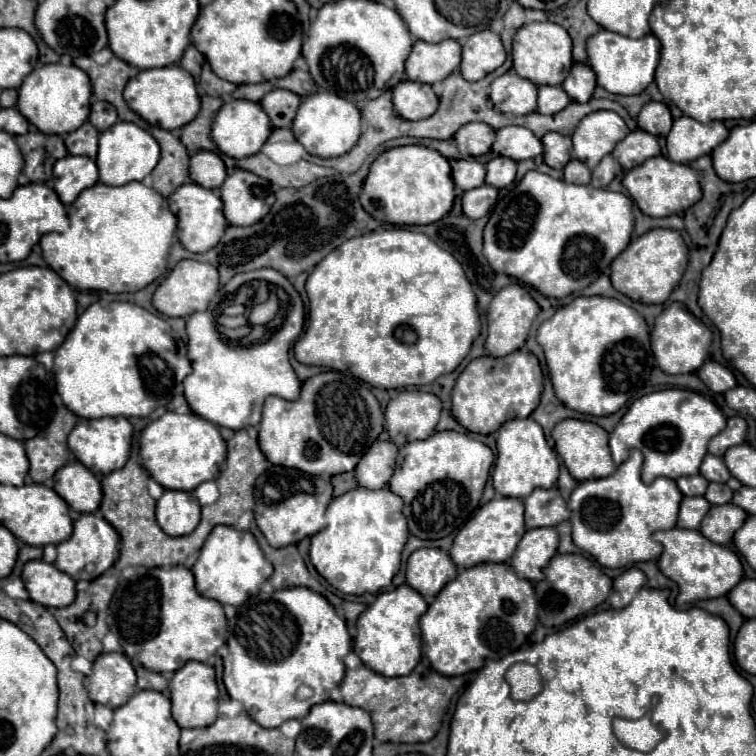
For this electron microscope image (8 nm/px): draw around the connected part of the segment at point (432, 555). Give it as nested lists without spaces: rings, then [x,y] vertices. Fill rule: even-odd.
[[[439,548],[415,550],[407,560],[407,584],[421,596],[437,596],[439,590],[457,576],[457,566]]]

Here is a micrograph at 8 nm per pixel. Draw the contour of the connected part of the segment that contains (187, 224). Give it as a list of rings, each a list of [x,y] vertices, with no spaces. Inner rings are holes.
[[[189,182],[189,184],[179,186],[169,196],[169,204],[173,206],[173,212],[177,212],[177,218],[179,218],[177,236],[189,252],[207,252],[221,240],[221,234],[227,228],[227,220],[223,216],[223,204],[217,192],[197,186],[195,182]]]

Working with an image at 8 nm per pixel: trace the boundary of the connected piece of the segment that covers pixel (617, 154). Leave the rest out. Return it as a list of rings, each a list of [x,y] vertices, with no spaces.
[[[645,130],[629,132],[613,150],[613,158],[625,168],[631,170],[639,166],[643,160],[659,154],[659,142],[653,134],[645,134]]]

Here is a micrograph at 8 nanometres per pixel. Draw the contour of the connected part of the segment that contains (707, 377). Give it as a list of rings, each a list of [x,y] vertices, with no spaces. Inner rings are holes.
[[[707,360],[707,362],[701,366],[701,370],[697,370],[697,376],[699,376],[713,392],[727,392],[727,390],[731,390],[731,388],[737,386],[733,372],[731,372],[727,366],[723,366],[723,364],[719,364],[719,362],[713,362],[713,360]]]

